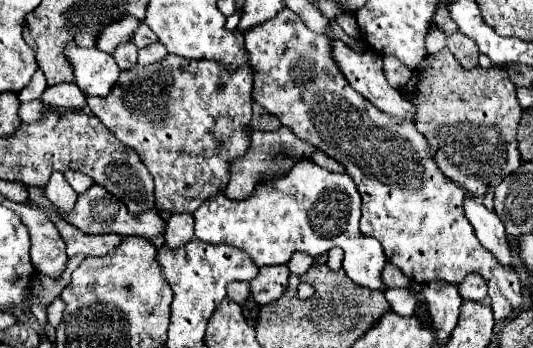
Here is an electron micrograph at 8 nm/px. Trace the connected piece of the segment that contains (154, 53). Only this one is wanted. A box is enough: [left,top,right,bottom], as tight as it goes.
[137,42,167,64]

